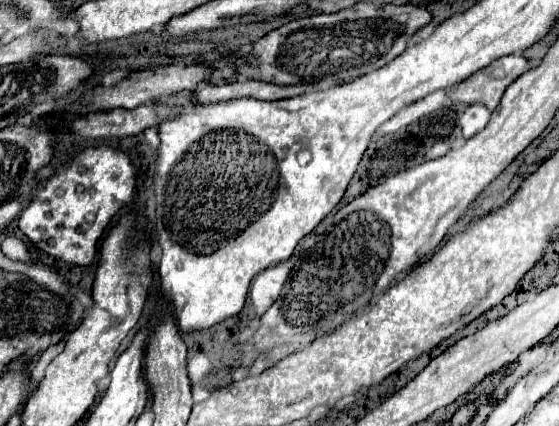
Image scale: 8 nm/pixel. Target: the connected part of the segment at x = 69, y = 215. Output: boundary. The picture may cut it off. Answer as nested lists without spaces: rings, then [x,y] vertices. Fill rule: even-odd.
[[[110,146],[86,148],[70,164],[58,168],[42,190],[36,190],[28,208],[18,218],[20,230],[32,244],[70,264],[92,264],[102,232],[116,212],[134,198],[136,170],[130,158]]]

